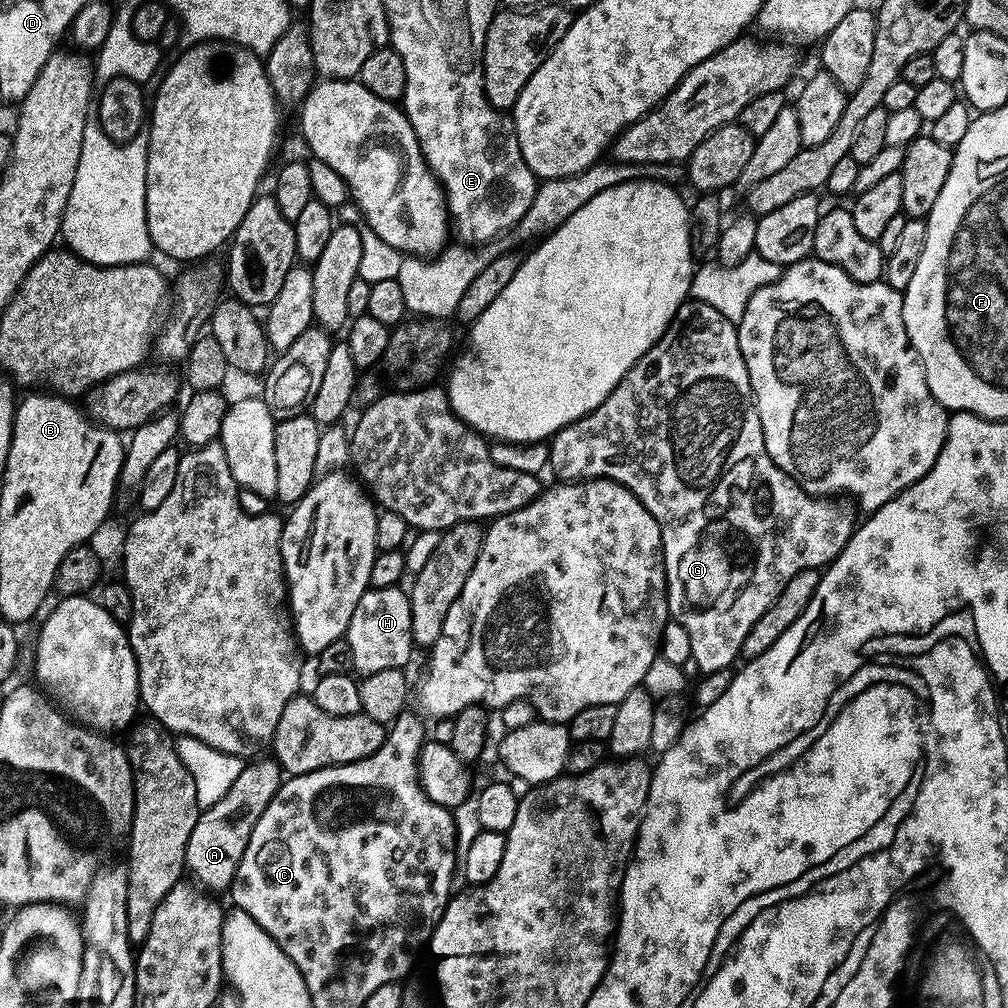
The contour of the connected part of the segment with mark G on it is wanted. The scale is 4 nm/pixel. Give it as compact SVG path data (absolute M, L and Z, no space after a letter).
M689 299L676 312L676 317L668 323L668 329L662 334L662 338L653 348L646 350L642 358L632 369L614 386L614 390L602 402L602 406L595 408L590 414L586 414L581 420L574 421L570 426L558 430L551 437L547 445L550 472L556 475L555 479L560 482L579 482L582 480L613 480L624 484L635 496L643 502L646 510L658 522L660 537L664 547L664 573L668 583L668 614L675 623L686 626L686 634L690 634L690 650L692 651L691 663L700 667L701 673L732 668L740 656L740 647L750 634L750 626L766 614L768 607L782 594L782 586L798 570L807 568L823 569L835 560L836 555L843 550L846 542L852 536L854 523L848 512L843 512L833 501L828 498L811 496L806 490L794 482L775 464L768 456L766 442L762 434L762 426L758 418L756 400L752 397L750 378L746 370L746 362L740 353L740 343L736 333L737 325L727 320L714 306L706 306L701 300Z

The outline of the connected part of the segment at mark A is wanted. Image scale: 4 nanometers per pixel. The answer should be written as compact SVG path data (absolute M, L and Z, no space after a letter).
M256 758L251 762L245 763L242 774L238 774L238 778L234 781L234 786L230 786L230 790L226 790L226 795L223 796L222 802L214 802L214 806L201 811L198 822L190 834L190 842L186 842L185 869L190 873L190 876L192 872L193 877L191 876L191 879L201 889L207 890L209 893L220 894L223 888L224 891L231 889L232 880L238 870L238 862L242 862L242 854L246 854L246 846L248 845L250 834L254 830L258 818L262 818L262 810L266 810L266 806L270 806L274 794L282 783L282 769L278 761L274 758L267 758L268 760L260 759L264 758Z

